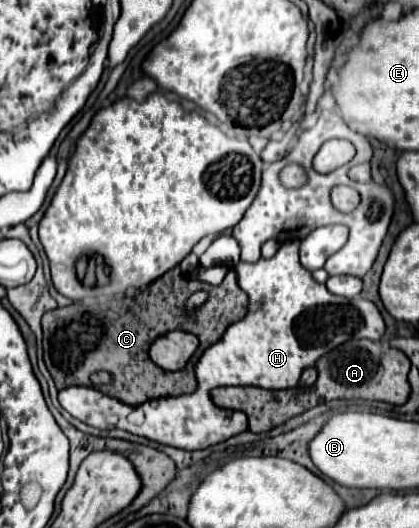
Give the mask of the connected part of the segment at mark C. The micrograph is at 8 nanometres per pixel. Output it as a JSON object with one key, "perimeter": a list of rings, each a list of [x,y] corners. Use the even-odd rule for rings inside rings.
{"perimeter":[[[175,267],[167,271],[163,277],[159,277],[155,283],[137,291],[133,299],[129,299],[127,309],[123,299],[123,301],[115,301],[113,305],[73,303],[69,307],[57,307],[47,311],[41,319],[43,361],[59,391],[71,385],[91,387],[89,375],[93,371],[107,371],[111,375],[111,383],[99,385],[97,389],[127,405],[141,405],[157,397],[177,397],[177,395],[191,393],[195,389],[193,367],[201,357],[201,353],[209,345],[213,345],[231,323],[243,319],[245,313],[247,313],[247,295],[241,291],[237,283],[237,273],[233,269],[227,273],[227,277],[219,287],[213,287],[209,283],[201,283],[181,275],[179,267]],[[197,291],[205,291],[209,297],[195,311],[187,311],[185,303]],[[107,319],[113,319],[113,321],[107,321]],[[175,329],[197,335],[199,349],[195,351],[195,355],[191,357],[185,369],[169,373],[149,361],[149,345],[157,337]]]}

